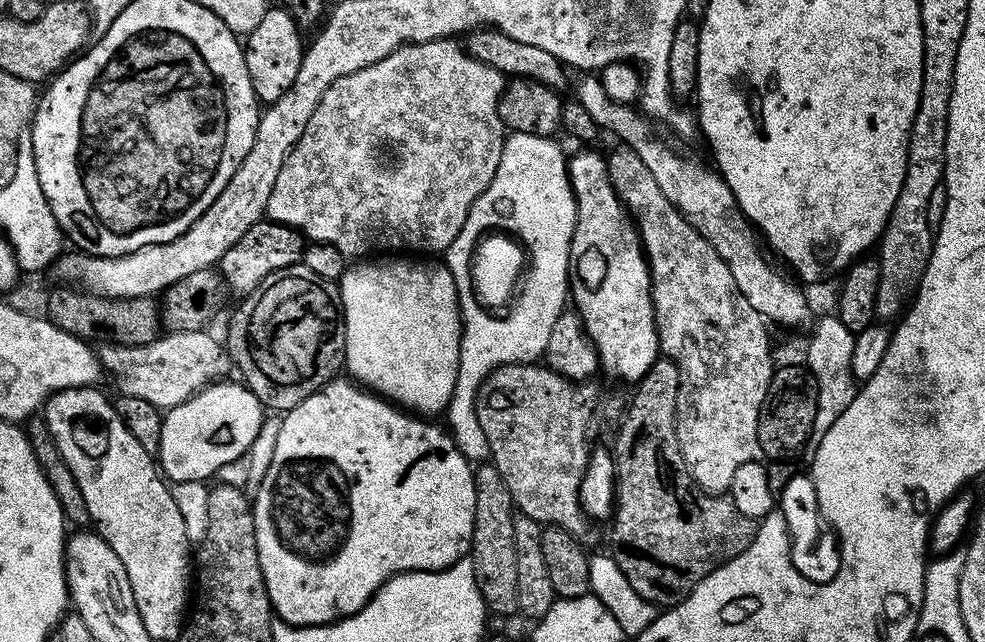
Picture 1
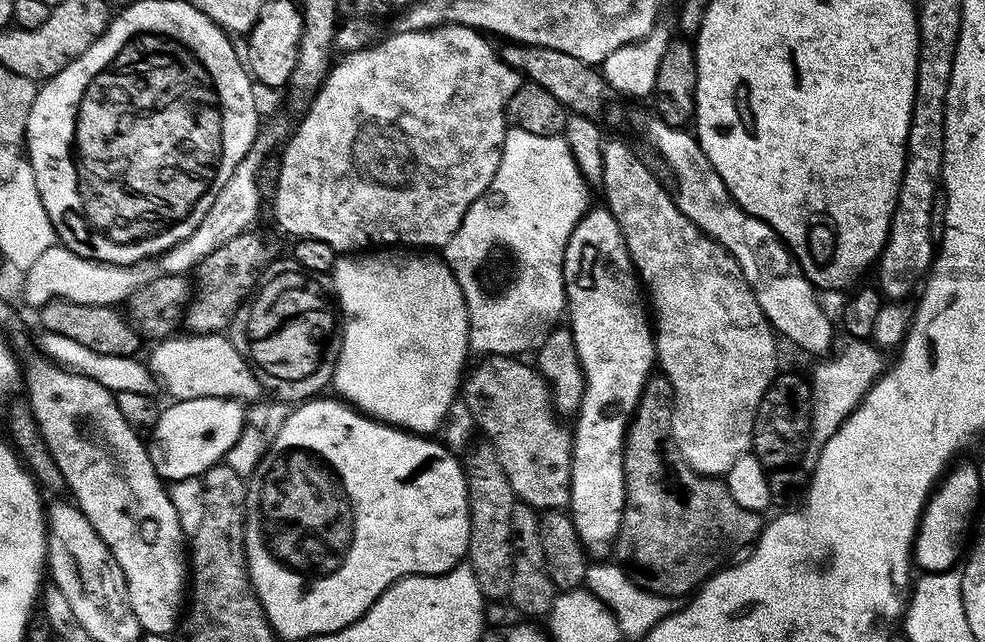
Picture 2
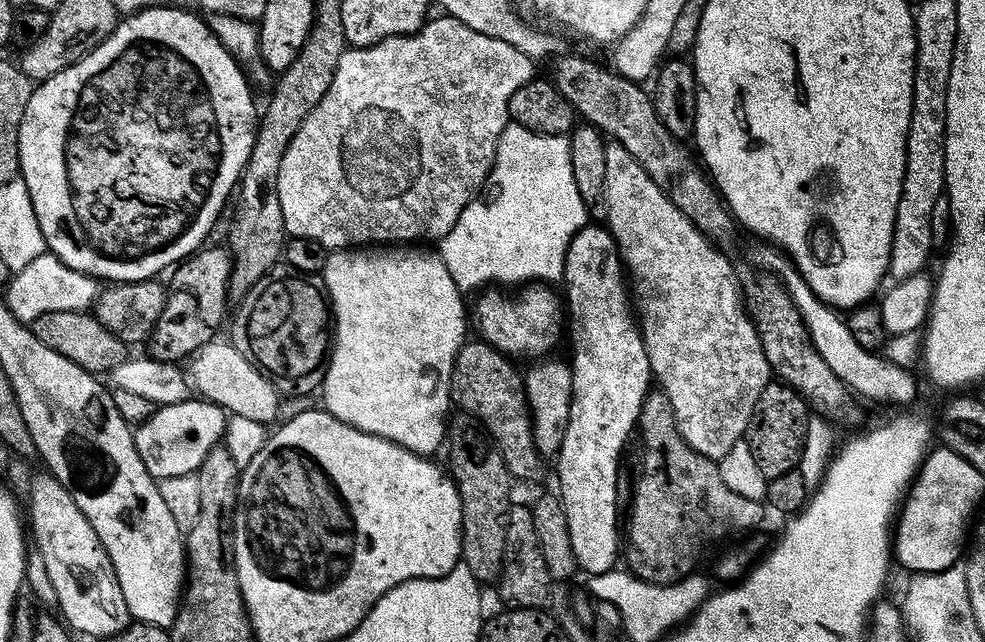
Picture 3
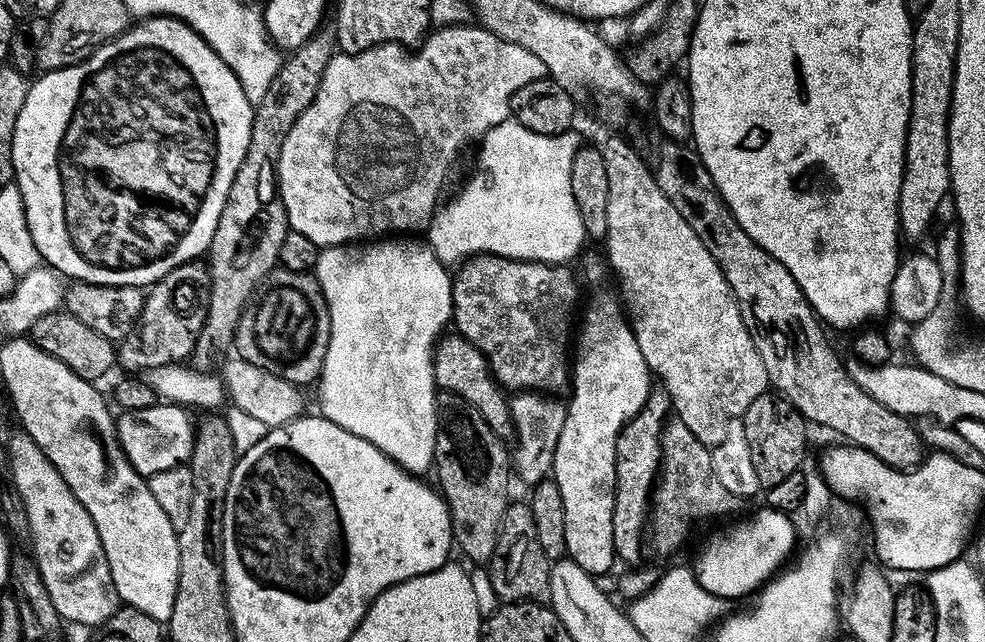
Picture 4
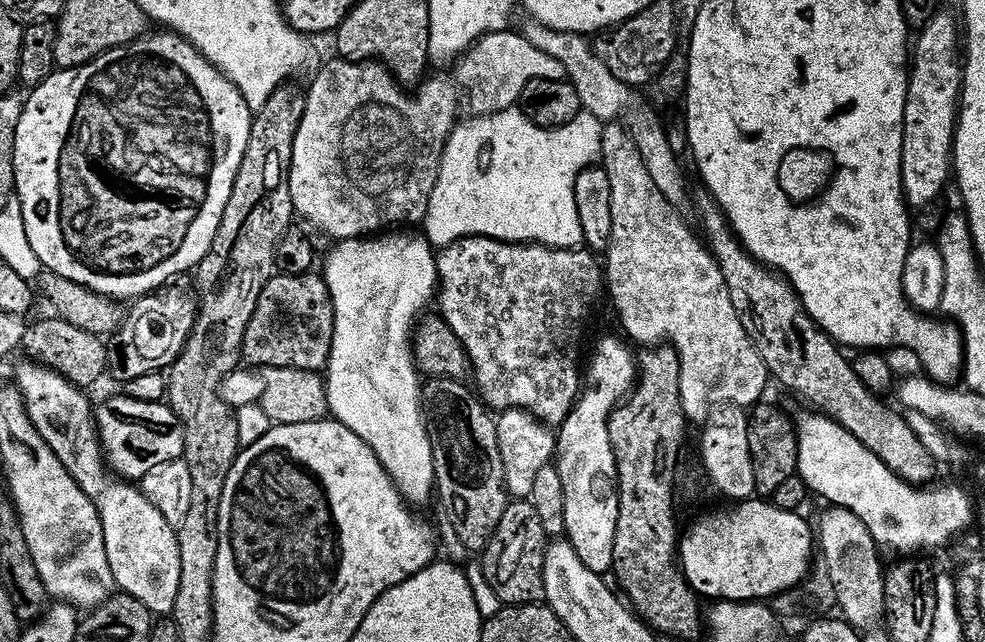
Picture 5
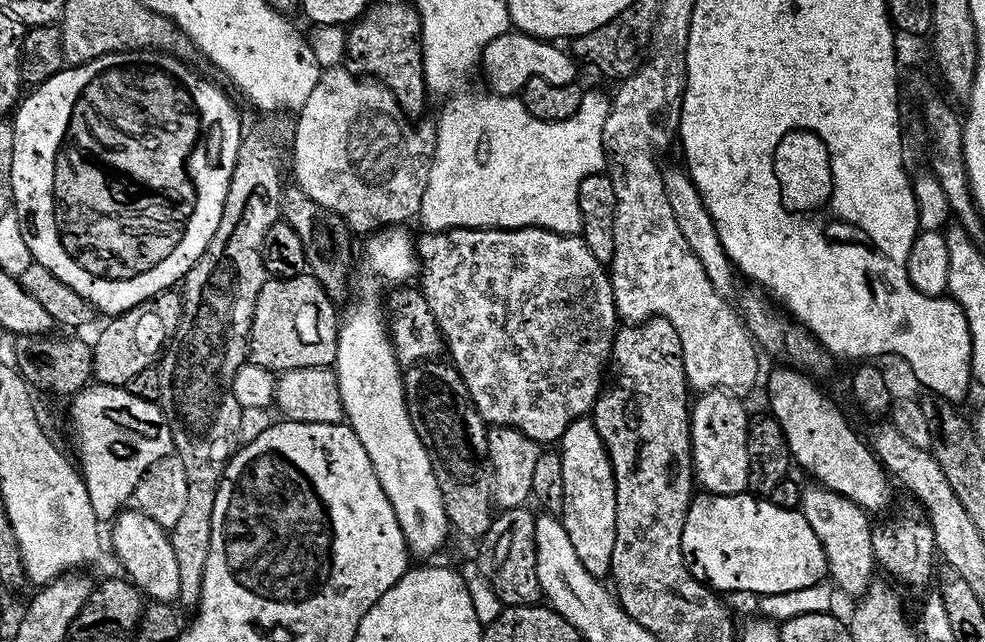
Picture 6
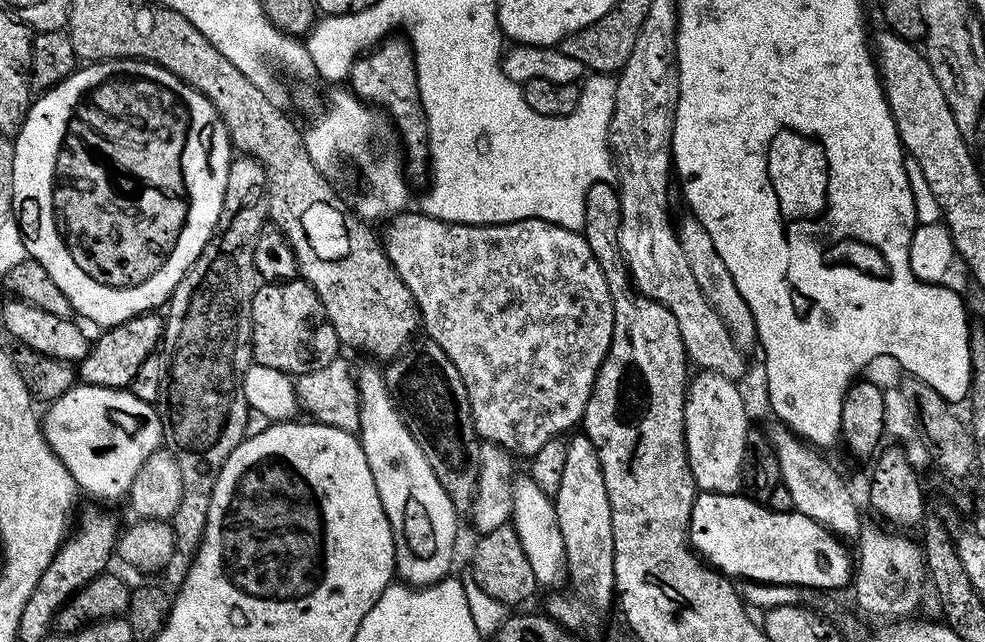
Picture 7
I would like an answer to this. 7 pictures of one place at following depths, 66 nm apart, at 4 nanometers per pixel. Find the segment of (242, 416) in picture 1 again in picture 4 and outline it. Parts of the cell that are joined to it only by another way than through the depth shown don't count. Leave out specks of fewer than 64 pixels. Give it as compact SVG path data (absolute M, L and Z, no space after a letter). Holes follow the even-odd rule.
M160 402L146 410L123 411L115 419L123 452L140 476L147 478L161 470L177 468L191 459L195 427L188 414L185 407Z

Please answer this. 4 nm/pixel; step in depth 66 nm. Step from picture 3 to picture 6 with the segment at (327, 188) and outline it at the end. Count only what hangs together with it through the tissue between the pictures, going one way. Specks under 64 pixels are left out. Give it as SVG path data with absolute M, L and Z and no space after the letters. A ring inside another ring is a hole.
M509 30L498 38L494 38L484 48L482 72L488 79L487 87L498 96L516 96L530 78L546 78L546 82L554 82L554 86L566 86L577 79L577 61L571 51L560 49L556 42L539 40L536 36L528 36L524 32ZM342 66L335 68L325 68L318 78L318 86L314 86L310 98L298 110L300 116L296 120L296 133L292 136L292 168L296 171L295 183L304 191L318 207L323 208L325 213L341 216L350 227L356 232L371 234L381 228L389 226L400 226L411 218L419 217L420 207L422 206L422 190L426 190L426 182L430 174L432 165L432 155L436 149L436 126L431 119L421 119L419 122L413 122L404 115L404 111L398 106L394 94L386 90L386 86L375 78L361 78L348 72Z

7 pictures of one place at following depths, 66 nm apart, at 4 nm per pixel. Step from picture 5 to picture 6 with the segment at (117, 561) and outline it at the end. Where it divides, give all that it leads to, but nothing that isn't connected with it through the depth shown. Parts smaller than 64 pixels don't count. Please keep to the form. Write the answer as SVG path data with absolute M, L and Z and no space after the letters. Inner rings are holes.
M124 510L116 516L112 528L112 548L124 567L123 575L131 580L149 601L175 601L178 590L178 562L174 559L171 535L154 518L139 510Z

